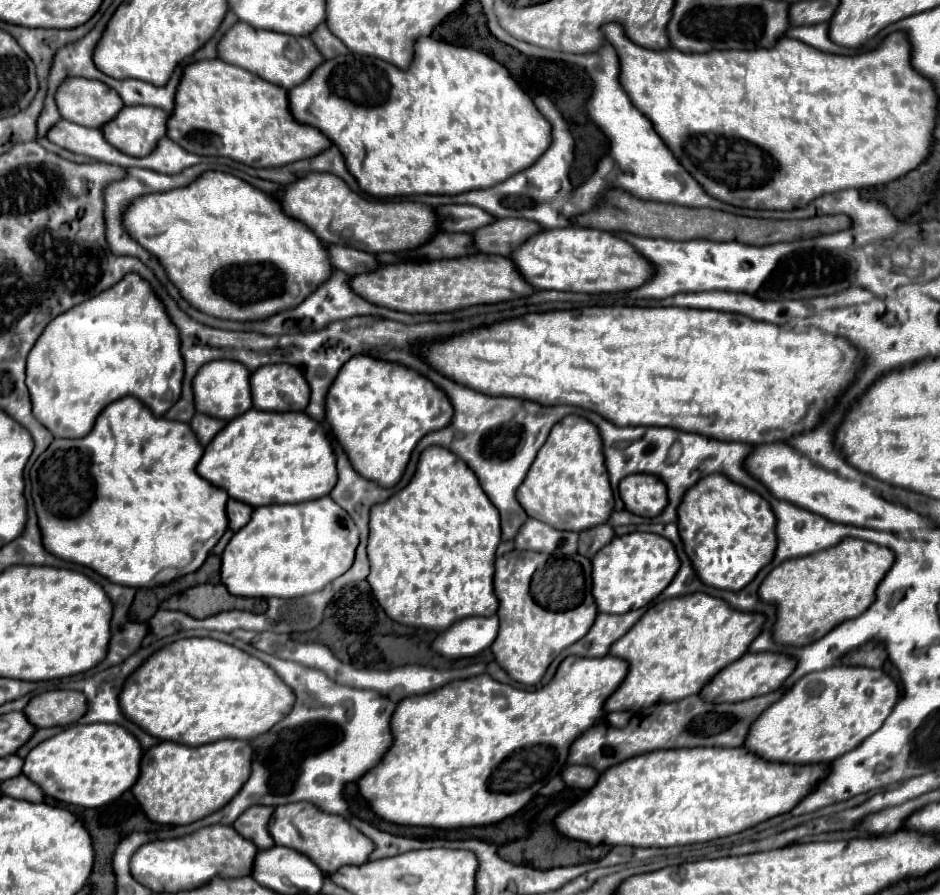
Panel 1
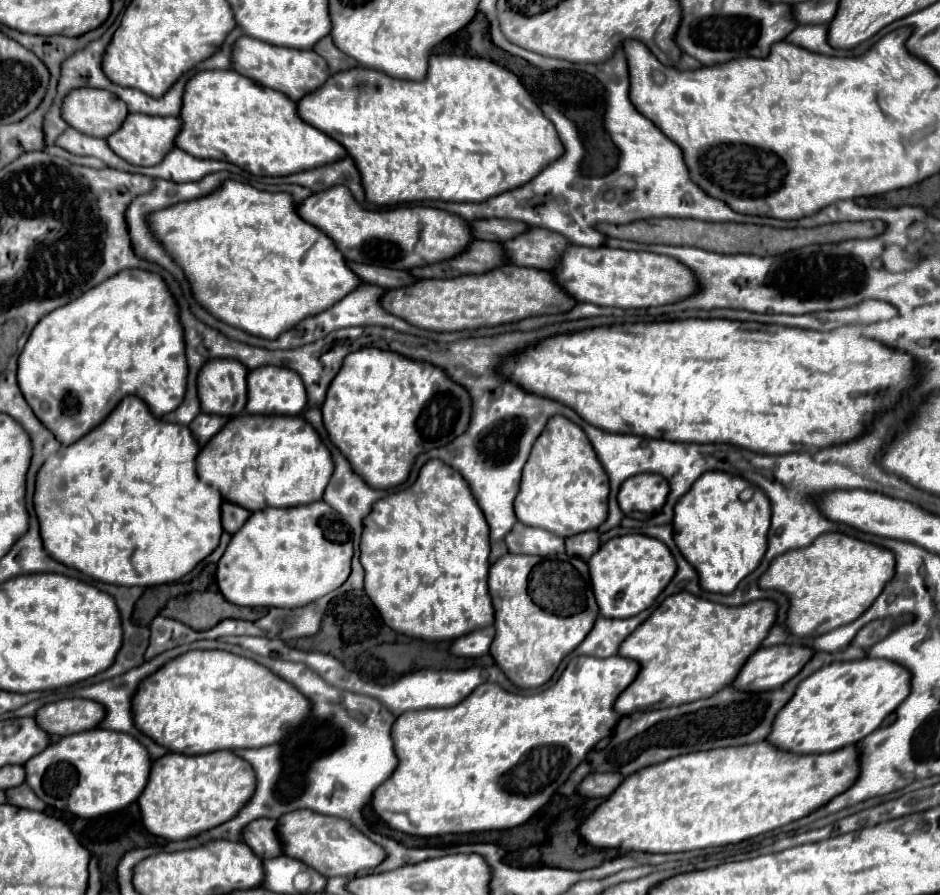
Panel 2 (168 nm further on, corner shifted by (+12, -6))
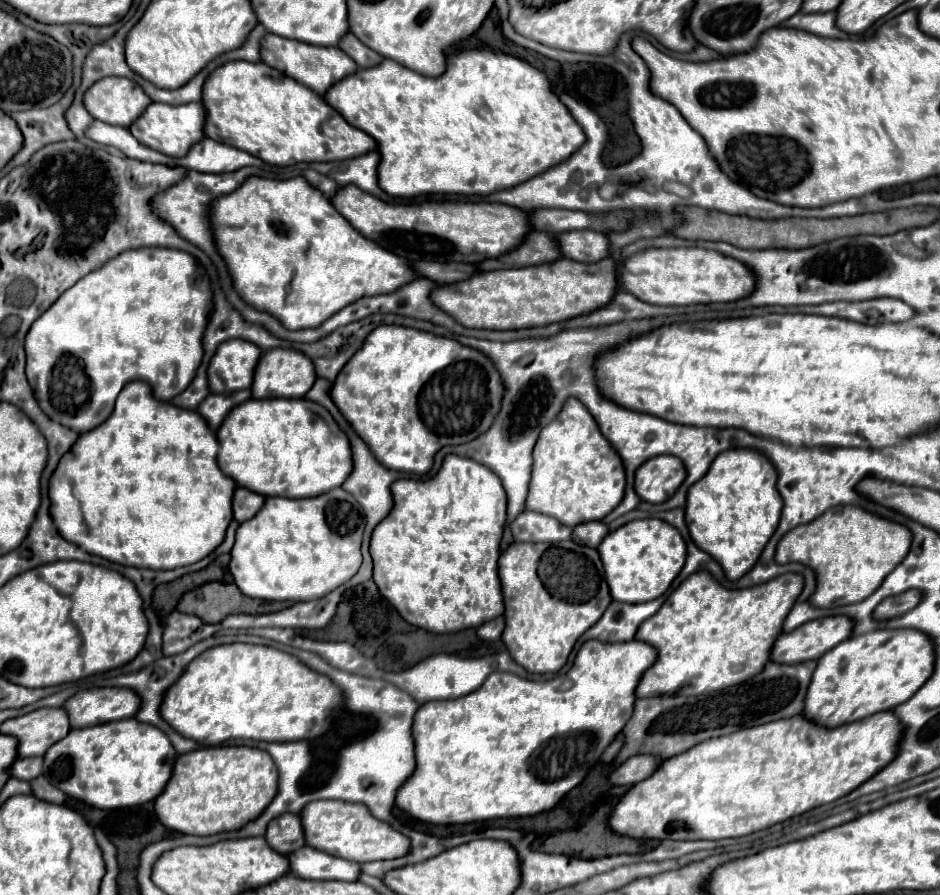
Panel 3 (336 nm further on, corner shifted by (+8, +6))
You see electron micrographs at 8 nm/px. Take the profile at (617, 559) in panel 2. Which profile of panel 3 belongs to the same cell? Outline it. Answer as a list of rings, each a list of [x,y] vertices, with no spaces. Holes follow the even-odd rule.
[[[644,518],[632,520],[610,532],[598,546],[598,552],[604,560],[612,598],[618,602],[636,604],[654,600],[670,588],[670,584],[684,566],[686,542],[680,532],[668,522],[658,518]]]

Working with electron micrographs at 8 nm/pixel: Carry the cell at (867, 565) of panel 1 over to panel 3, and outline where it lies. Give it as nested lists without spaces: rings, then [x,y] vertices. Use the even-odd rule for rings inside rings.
[[[846,504],[830,508],[820,518],[784,534],[776,548],[776,562],[788,564],[794,560],[814,568],[818,586],[810,602],[818,608],[832,608],[834,604],[854,604],[868,598],[900,560],[904,560],[910,544],[912,532],[906,526],[876,516],[860,506]]]

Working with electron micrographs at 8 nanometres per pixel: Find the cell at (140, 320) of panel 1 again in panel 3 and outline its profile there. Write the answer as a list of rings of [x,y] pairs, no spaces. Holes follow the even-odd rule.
[[[148,246],[148,248],[136,248],[136,250],[128,250],[122,252],[120,256],[108,260],[102,268],[90,272],[88,276],[80,278],[72,288],[68,288],[68,292],[64,292],[28,330],[26,334],[26,356],[30,356],[30,370],[26,366],[26,376],[28,382],[34,390],[34,396],[40,404],[40,408],[44,410],[44,414],[52,420],[56,420],[62,426],[68,426],[76,432],[88,432],[96,426],[100,426],[114,408],[114,400],[120,394],[120,390],[124,388],[126,382],[132,380],[142,380],[148,382],[154,390],[154,396],[158,400],[172,400],[174,396],[178,396],[180,392],[184,392],[184,388],[188,388],[188,384],[192,382],[192,378],[196,376],[196,370],[202,362],[202,338],[204,338],[204,330],[208,324],[208,310],[212,308],[212,288],[210,288],[210,280],[204,272],[202,266],[198,266],[198,262],[194,260],[192,254],[184,252],[184,250],[176,250],[176,248],[160,248],[160,246]]]

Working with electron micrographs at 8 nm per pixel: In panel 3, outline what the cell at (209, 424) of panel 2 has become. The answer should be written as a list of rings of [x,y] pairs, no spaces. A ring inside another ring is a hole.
[[[246,388],[246,390],[238,390],[238,392],[208,394],[208,396],[204,398],[204,404],[200,404],[198,412],[206,418],[208,426],[216,432],[216,430],[220,428],[222,420],[226,418],[226,414],[228,414],[234,406],[246,402],[250,396],[252,396],[252,392],[250,392],[248,388]]]

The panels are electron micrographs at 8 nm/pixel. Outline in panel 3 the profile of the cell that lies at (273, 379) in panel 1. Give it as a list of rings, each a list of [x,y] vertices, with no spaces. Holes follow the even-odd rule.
[[[274,348],[264,352],[258,362],[252,382],[252,396],[254,398],[304,398],[314,382],[316,382],[314,364],[304,352],[292,348]]]

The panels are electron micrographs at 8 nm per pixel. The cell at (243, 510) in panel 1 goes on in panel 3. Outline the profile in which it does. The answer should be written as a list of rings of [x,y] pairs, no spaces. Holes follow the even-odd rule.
[[[238,488],[234,494],[234,518],[238,522],[246,522],[252,516],[256,516],[256,512],[264,506],[264,496],[250,492],[248,488]]]

